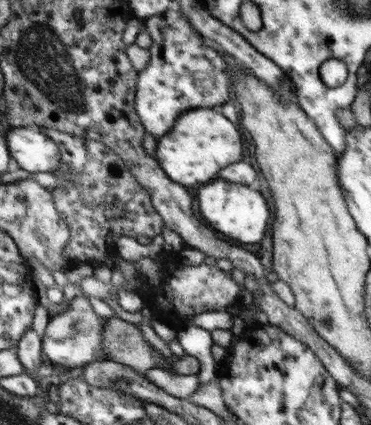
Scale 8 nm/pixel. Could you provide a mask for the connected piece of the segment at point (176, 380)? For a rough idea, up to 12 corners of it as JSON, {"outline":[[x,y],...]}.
{"outline":[[158,367],[140,374],[176,399],[200,387],[197,374],[175,375]]}

